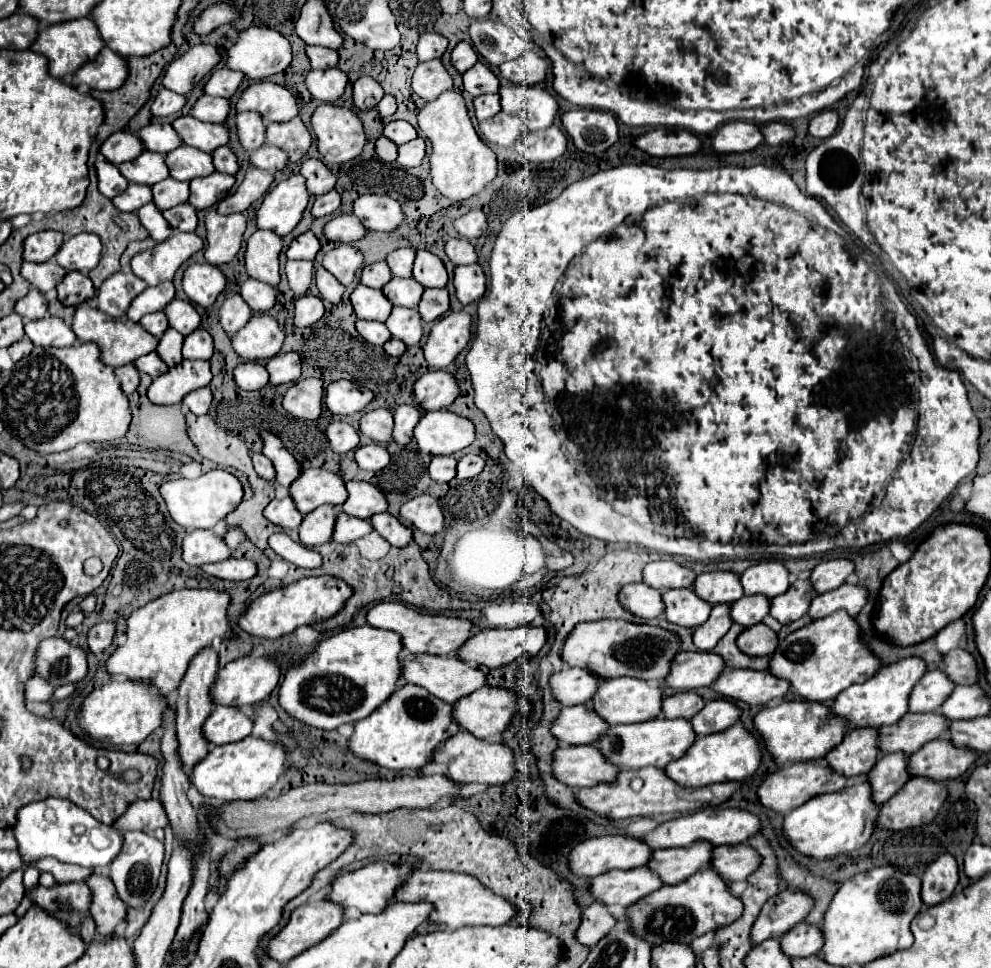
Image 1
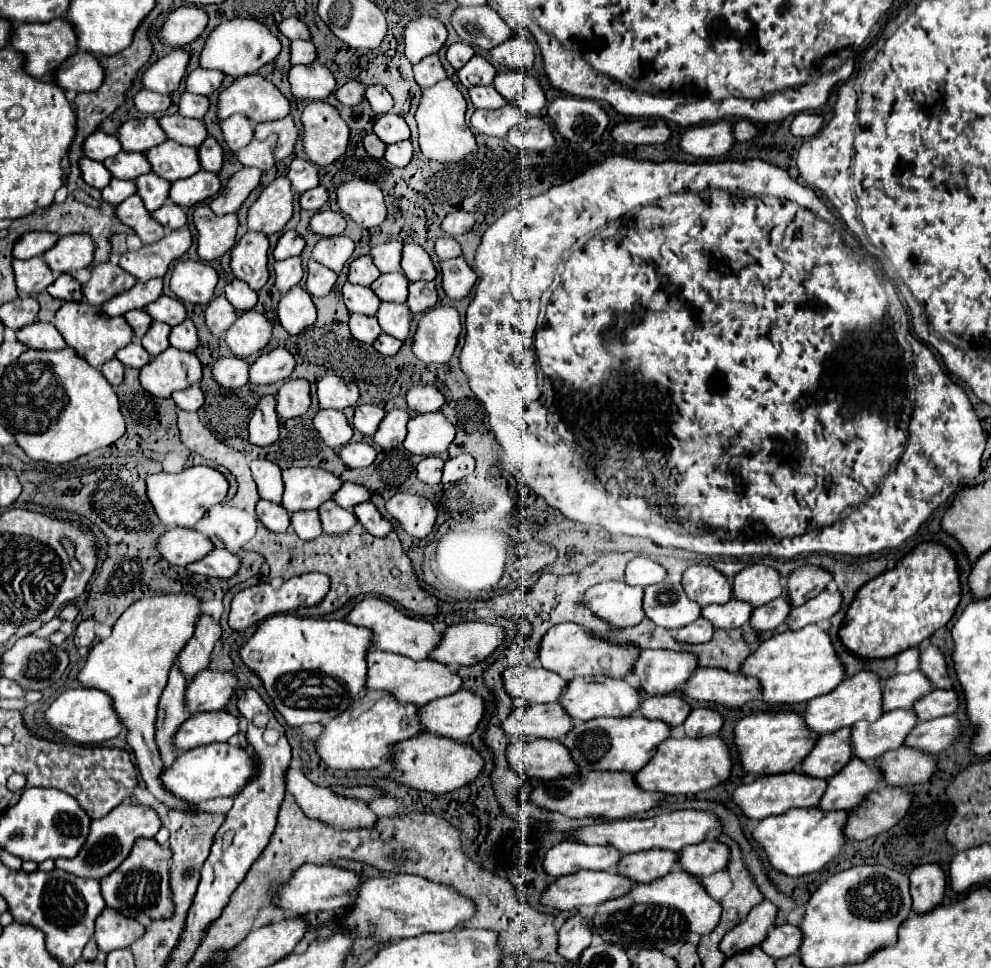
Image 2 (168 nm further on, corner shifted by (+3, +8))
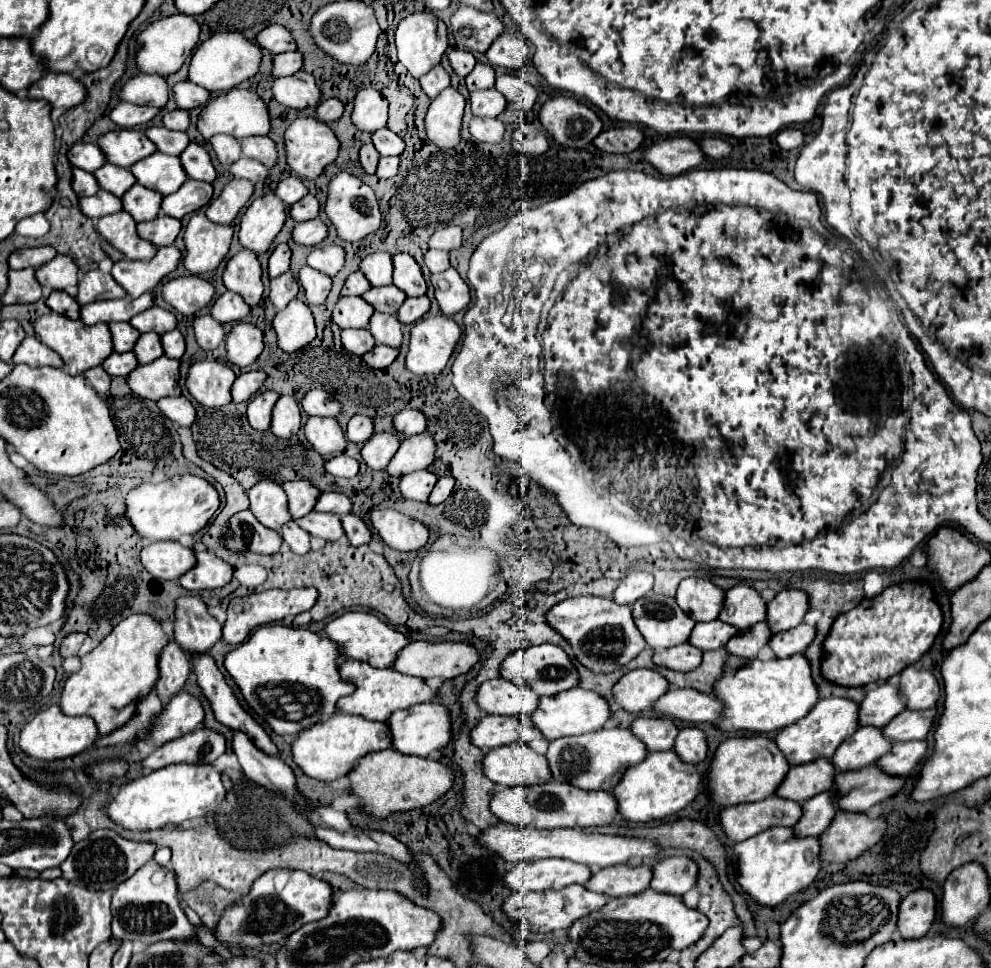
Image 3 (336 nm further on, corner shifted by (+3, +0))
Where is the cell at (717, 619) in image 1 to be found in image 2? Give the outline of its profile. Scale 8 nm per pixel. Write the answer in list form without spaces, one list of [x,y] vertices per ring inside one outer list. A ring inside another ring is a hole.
[[[697,619],[689,627],[681,627],[681,629],[673,631],[675,641],[689,643],[689,645],[707,643],[711,639],[711,635],[713,635],[713,627],[709,627],[709,623],[705,623],[705,619]]]

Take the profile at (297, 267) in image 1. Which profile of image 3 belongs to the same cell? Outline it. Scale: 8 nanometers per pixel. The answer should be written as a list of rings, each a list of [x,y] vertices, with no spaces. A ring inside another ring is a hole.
[[[291,271],[271,279],[271,295],[269,297],[271,297],[275,309],[285,309],[289,305],[289,301],[293,301],[297,297],[297,291],[299,291],[299,285]]]

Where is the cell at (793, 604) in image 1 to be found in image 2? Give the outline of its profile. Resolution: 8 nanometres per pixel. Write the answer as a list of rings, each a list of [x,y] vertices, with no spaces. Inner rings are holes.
[[[783,593],[781,599],[775,599],[773,603],[767,603],[765,607],[753,609],[751,619],[749,619],[749,627],[753,631],[757,631],[759,635],[767,633],[767,631],[773,631],[785,621],[789,611],[791,611],[789,599],[785,599],[785,593]]]

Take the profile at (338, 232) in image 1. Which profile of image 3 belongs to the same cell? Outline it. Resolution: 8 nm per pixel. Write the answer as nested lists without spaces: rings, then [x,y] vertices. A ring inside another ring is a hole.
[[[313,219],[313,221],[305,221],[305,223],[297,223],[297,227],[293,229],[293,239],[301,245],[321,245],[323,239],[327,237],[327,225],[321,219]]]

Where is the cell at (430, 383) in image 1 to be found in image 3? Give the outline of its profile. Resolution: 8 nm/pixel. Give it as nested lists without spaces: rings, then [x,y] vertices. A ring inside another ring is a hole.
[[[403,409],[395,415],[395,429],[405,437],[417,435],[427,429],[427,419],[417,409]]]

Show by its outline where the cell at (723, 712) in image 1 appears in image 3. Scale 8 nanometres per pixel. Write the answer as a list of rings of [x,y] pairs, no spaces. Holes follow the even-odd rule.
[[[685,727],[675,739],[677,755],[687,763],[701,763],[707,755],[707,737],[699,727]]]

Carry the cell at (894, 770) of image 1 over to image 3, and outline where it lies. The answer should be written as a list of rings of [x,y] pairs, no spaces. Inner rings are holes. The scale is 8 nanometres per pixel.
[[[831,789],[803,803],[803,817],[793,829],[799,837],[821,835],[821,831],[825,831],[825,827],[829,827],[829,823],[833,821],[835,813],[837,813],[837,791]]]

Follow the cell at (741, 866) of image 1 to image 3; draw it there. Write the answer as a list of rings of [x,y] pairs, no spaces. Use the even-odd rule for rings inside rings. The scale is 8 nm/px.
[[[667,857],[653,867],[651,887],[661,893],[683,895],[697,885],[697,863],[691,857]]]

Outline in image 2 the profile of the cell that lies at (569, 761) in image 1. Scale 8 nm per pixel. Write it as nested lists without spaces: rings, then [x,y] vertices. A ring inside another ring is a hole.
[[[521,739],[505,749],[507,763],[513,771],[529,779],[559,779],[575,775],[577,765],[569,759],[569,751],[559,741]]]

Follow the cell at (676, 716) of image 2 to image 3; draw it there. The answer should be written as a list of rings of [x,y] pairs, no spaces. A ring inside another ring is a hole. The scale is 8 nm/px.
[[[637,717],[631,725],[631,731],[647,745],[649,751],[673,749],[679,733],[675,721],[665,717]]]

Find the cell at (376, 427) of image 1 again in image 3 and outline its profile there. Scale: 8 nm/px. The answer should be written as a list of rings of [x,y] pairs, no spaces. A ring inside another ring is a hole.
[[[355,415],[347,425],[347,441],[365,443],[373,435],[373,419],[365,415]]]

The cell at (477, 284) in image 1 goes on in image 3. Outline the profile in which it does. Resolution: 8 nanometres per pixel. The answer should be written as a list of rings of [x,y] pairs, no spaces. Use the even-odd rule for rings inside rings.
[[[449,267],[443,273],[431,275],[431,283],[435,287],[435,299],[445,315],[453,315],[467,307],[469,303],[469,287],[457,273],[457,269]]]

